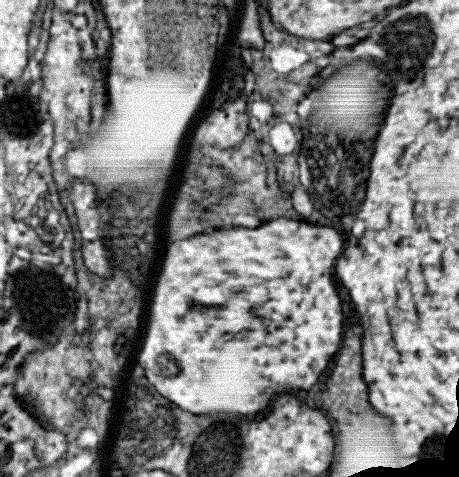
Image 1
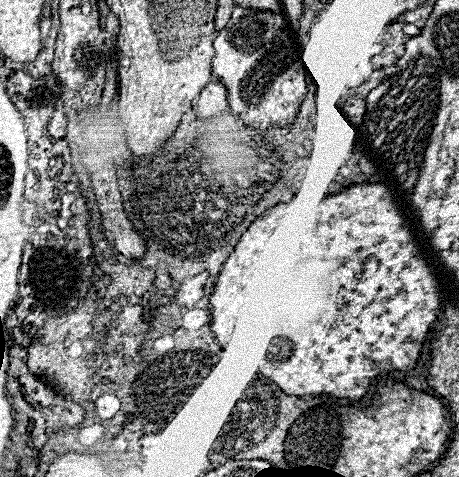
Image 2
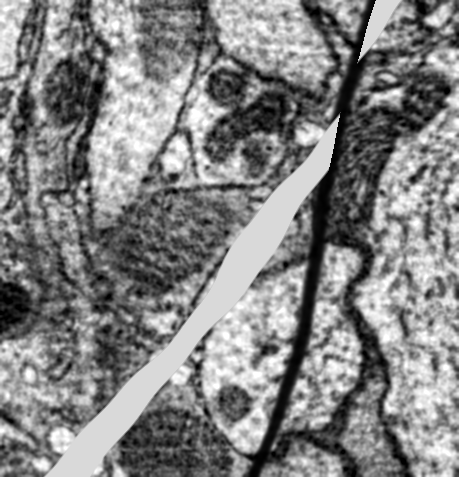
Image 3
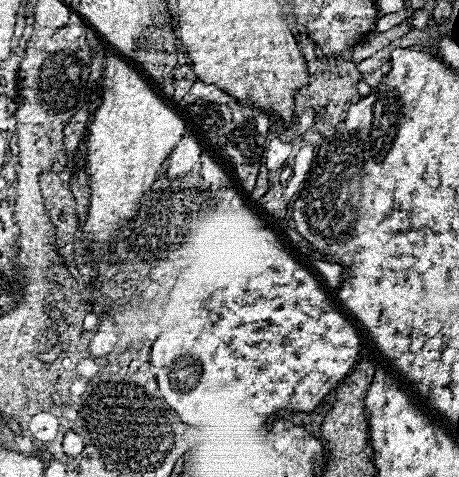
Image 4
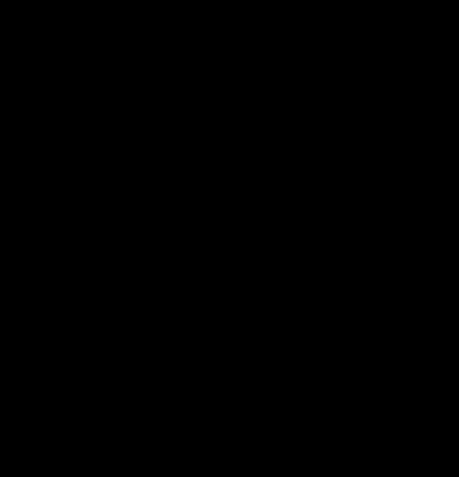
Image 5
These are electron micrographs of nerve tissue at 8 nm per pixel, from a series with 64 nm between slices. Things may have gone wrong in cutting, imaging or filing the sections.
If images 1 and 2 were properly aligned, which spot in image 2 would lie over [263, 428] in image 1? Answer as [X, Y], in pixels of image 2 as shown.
[371, 415]

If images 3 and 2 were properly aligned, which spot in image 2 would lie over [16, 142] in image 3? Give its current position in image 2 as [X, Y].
[48, 108]

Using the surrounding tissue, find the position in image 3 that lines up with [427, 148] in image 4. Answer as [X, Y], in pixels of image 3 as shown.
[458, 130]

